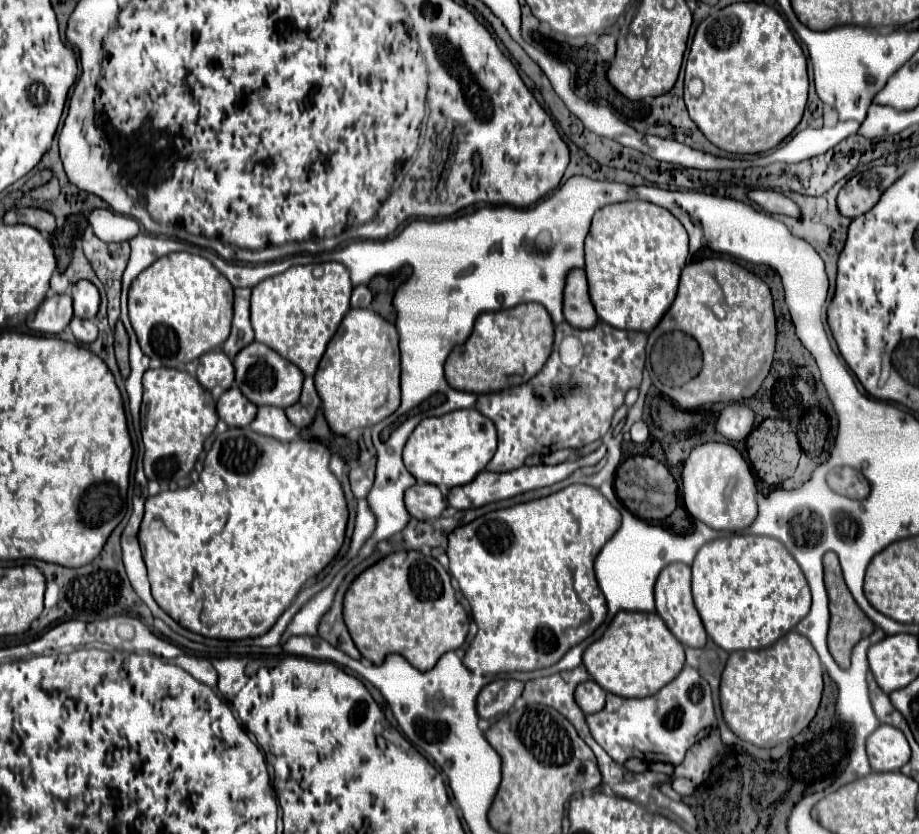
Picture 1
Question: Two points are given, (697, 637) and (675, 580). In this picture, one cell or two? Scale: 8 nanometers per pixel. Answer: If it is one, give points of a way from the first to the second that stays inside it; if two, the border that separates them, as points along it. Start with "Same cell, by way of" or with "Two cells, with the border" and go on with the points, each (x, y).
Same cell, by way of (687, 604)

